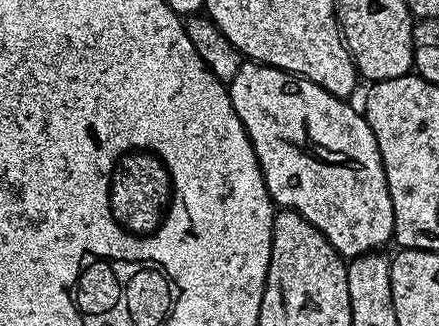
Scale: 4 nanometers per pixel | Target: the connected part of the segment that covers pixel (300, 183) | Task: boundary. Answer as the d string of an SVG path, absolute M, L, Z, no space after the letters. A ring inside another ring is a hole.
M245 60L244 65L238 67L238 75L234 75L234 79L228 85L228 94L234 103L234 111L238 111L238 119L242 119L242 127L246 127L268 193L272 196L273 206L280 209L293 209L298 215L302 215L302 219L314 223L314 227L318 227L318 231L322 231L322 235L326 235L326 239L334 247L334 251L338 251L340 256L345 259L383 250L384 244L393 240L394 203L390 203L390 191L386 183L386 171L382 163L382 155L378 151L378 139L374 139L374 131L370 131L370 123L364 118L363 112L357 106L355 109L354 106L348 105L352 103L349 103L345 98L330 95L330 91L318 87L318 83L314 83L310 79L298 77L295 73L288 73L285 69L279 69L273 65L263 65L261 61Z

